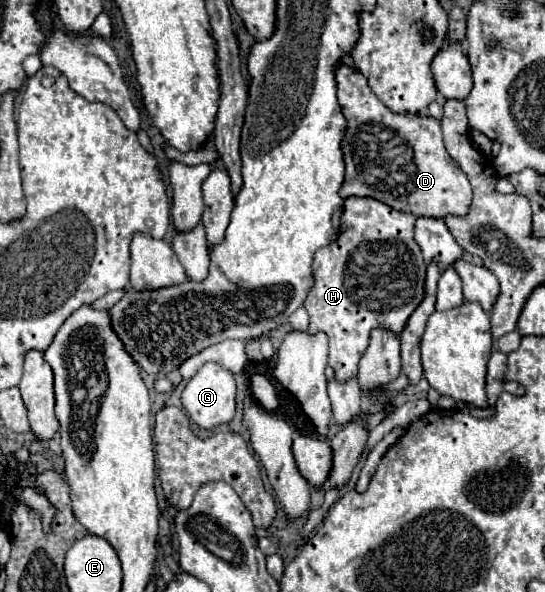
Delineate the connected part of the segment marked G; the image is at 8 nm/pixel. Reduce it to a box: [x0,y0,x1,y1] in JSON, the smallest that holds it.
[181,363,235,429]

